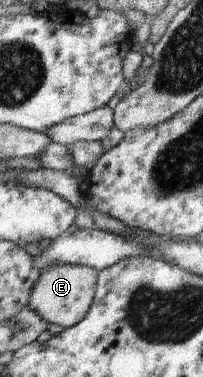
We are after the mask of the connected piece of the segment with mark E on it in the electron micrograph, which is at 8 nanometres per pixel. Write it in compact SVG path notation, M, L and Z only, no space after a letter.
M54 263L43 268L35 278L30 307L47 323L68 328L79 323L91 307L97 285L97 270L84 265Z

